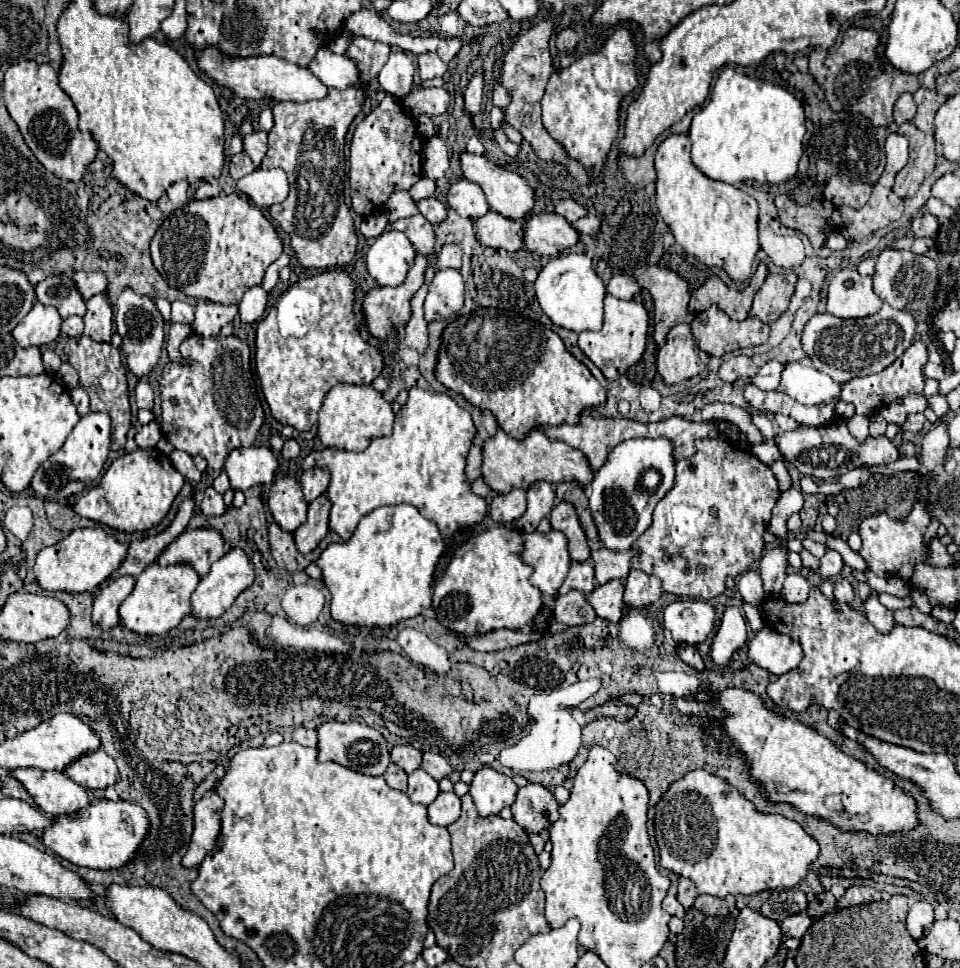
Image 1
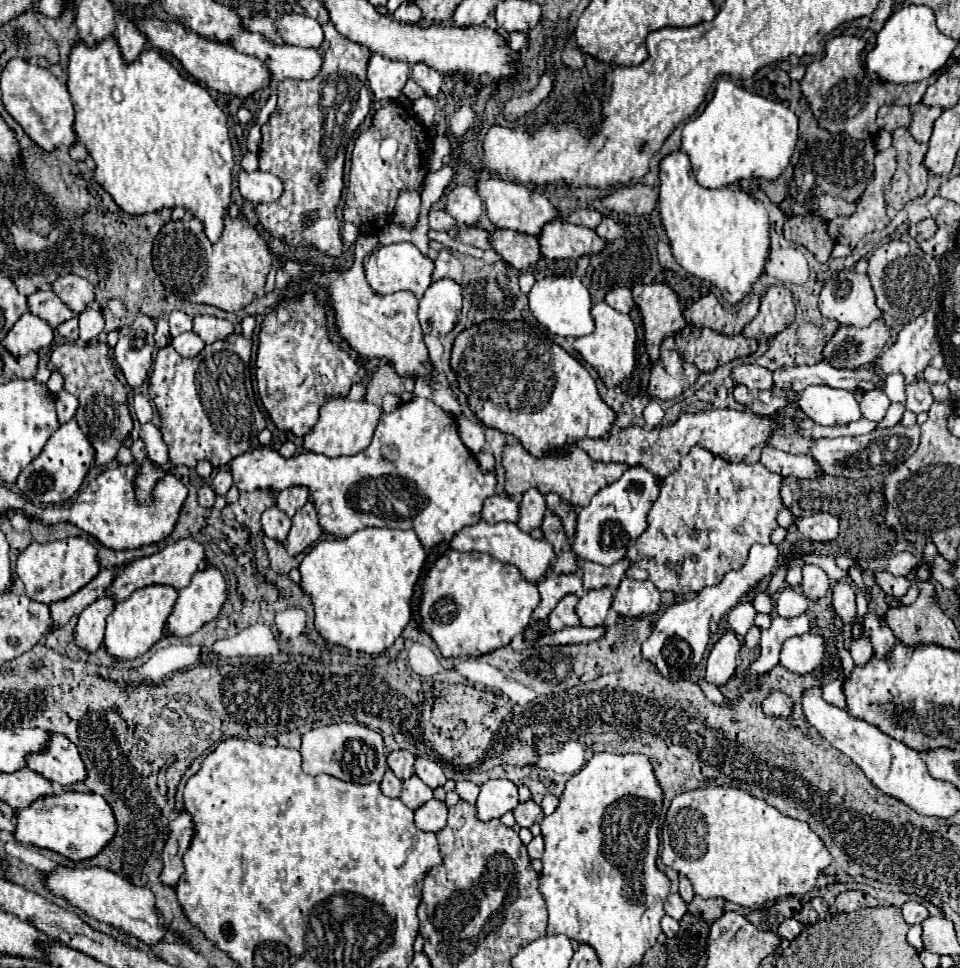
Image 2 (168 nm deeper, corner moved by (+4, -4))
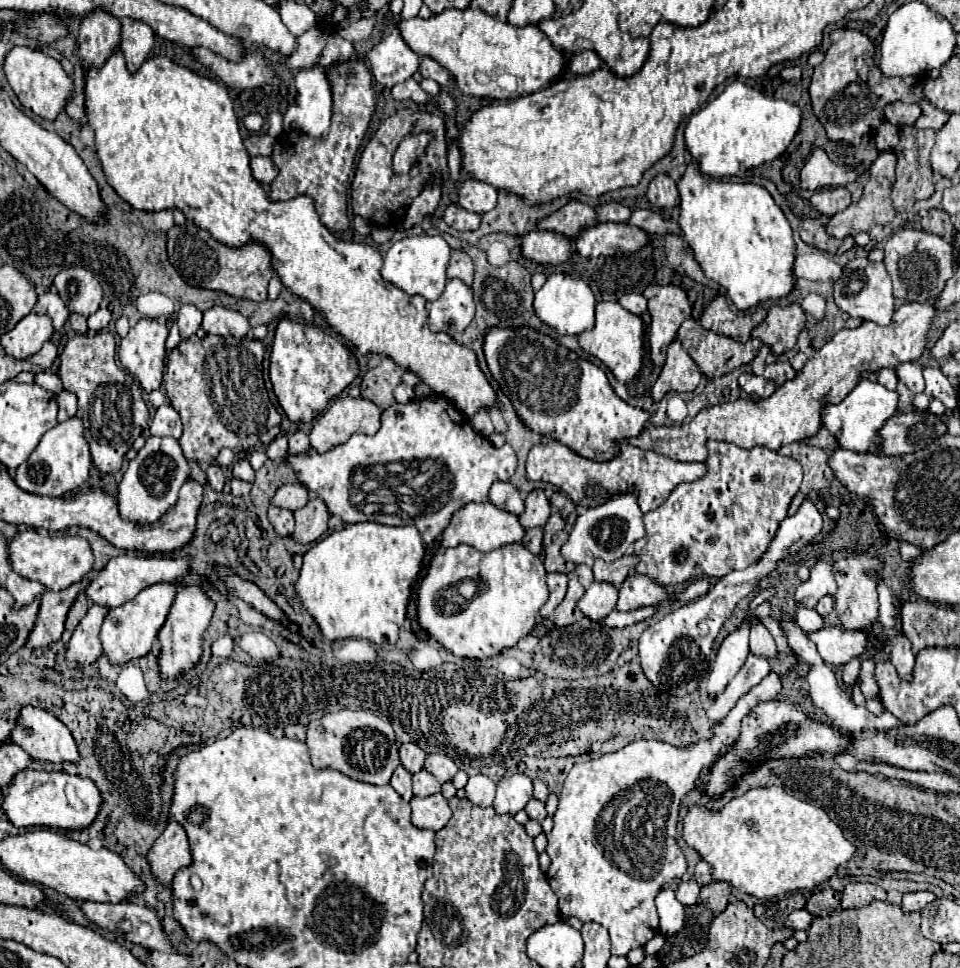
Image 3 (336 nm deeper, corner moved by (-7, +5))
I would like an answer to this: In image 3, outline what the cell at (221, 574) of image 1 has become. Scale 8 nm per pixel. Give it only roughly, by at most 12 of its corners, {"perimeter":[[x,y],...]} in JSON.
{"perimeter":[[179,587],[157,633],[159,675],[177,679],[203,655],[213,601]]}

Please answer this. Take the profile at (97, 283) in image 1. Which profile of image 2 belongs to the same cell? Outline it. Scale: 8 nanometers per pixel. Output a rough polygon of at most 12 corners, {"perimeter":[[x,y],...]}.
{"perimeter":[[76,274],[52,290],[76,314],[94,302],[94,286]]}

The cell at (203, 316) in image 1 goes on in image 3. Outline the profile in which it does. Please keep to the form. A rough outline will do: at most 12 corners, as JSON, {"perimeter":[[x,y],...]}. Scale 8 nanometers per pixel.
{"perimeter":[[225,307],[203,313],[205,333],[243,339],[249,321]]}

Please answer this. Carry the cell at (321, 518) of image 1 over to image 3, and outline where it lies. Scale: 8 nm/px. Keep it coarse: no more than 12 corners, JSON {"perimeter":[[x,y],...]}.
{"perimeter":[[311,497],[295,511],[293,539],[313,543],[327,531],[329,509]]}

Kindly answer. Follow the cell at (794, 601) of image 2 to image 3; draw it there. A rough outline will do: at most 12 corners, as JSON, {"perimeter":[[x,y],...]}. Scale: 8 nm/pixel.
{"perimeter":[[797,605],[795,619],[805,633],[819,631],[823,617]]}

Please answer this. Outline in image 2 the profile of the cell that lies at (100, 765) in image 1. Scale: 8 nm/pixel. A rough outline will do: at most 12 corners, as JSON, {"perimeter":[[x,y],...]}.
{"perimeter":[[52,734],[28,768],[72,786],[88,778],[74,742]]}

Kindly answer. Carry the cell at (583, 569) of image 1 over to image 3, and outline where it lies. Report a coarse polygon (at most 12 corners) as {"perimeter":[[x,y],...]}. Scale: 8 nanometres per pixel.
{"perimeter":[[549,573],[549,599],[541,607],[541,617],[551,619],[555,607],[567,591],[565,573]]}

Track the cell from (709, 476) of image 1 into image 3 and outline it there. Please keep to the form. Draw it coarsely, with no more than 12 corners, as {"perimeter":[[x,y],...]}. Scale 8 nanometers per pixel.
{"perimeter":[[711,441],[707,475],[643,515],[663,587],[759,561],[803,471]]}

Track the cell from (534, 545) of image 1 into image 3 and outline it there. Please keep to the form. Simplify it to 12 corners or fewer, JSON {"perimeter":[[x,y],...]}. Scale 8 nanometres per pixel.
{"perimeter":[[487,503],[457,509],[441,535],[461,543],[493,551],[519,543],[517,515]]}

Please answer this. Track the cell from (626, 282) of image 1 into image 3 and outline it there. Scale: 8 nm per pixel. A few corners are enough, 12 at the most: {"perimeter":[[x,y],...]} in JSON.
{"perimeter":[[627,293],[619,305],[633,315],[647,309],[647,299],[639,293]]}

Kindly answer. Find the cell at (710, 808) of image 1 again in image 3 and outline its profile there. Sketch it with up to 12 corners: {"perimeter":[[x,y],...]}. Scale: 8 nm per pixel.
{"perimeter":[[783,787],[719,813],[683,837],[713,879],[757,899],[833,877],[855,845]]}

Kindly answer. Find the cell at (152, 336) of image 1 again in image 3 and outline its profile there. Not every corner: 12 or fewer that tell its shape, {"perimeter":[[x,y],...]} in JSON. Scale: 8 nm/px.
{"perimeter":[[139,319],[119,343],[121,365],[147,393],[161,387],[163,319]]}

